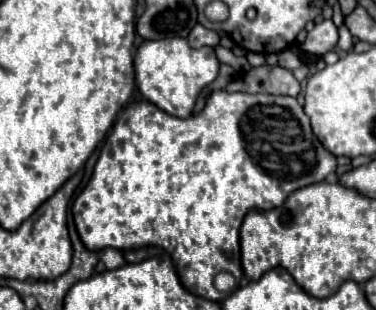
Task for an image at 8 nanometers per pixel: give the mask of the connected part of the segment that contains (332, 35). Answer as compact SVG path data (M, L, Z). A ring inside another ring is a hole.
M321 20L307 34L307 40L303 42L303 50L315 56L323 56L325 52L337 46L337 40L339 40L339 34L333 20Z

